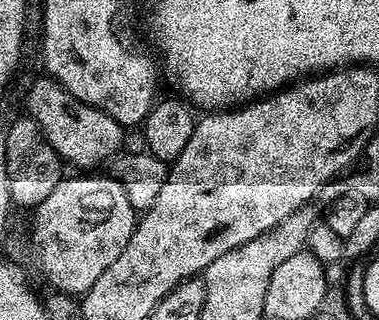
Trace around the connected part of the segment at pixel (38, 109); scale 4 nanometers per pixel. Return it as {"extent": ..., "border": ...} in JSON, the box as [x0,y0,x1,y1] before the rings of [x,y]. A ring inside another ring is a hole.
{"extent":[24,78,123,169],"border":[[[40,78],[30,85],[24,110],[41,127],[45,139],[53,146],[59,159],[66,164],[74,163],[77,169],[97,169],[100,163],[108,164],[123,147],[121,124],[98,107],[89,107],[79,102],[56,79]]]}

